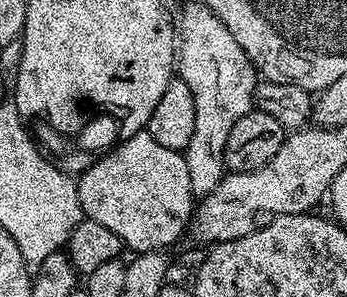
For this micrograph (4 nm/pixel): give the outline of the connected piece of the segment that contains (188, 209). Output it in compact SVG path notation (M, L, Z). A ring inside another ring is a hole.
M147 132L131 136L125 142L118 142L112 150L106 150L76 179L79 192L81 213L85 218L95 220L95 224L103 224L103 228L111 228L119 236L122 247L132 249L138 254L153 251L168 251L190 229L190 219L194 215L195 195L191 188L191 176L187 168L184 153L171 148L163 148L159 140L155 140Z

